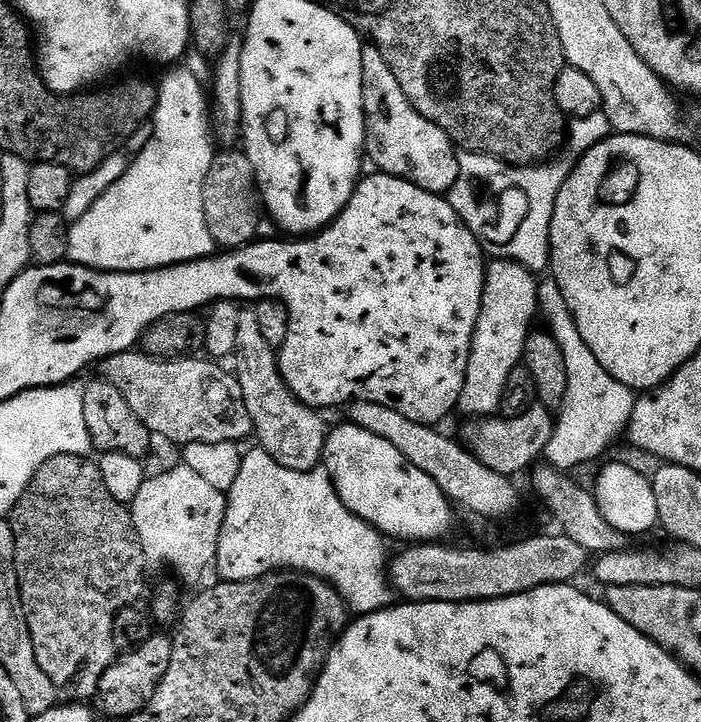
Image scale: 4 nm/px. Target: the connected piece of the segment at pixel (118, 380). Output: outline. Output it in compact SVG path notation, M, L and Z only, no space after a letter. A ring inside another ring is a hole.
M129 350L107 356L99 365L99 375L122 394L152 435L170 438L181 446L194 442L244 442L254 429L242 387L228 368L227 372L211 359L200 359L158 360L143 350Z

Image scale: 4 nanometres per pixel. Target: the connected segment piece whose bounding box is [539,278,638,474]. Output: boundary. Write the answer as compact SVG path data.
M554 278L544 279L539 281L539 311L548 319L547 327L558 346L562 346L562 354L566 358L566 402L558 409L556 429L546 446L543 459L560 472L572 474L575 468L598 459L619 436L621 439L627 433L638 396L633 389L614 379L602 362L594 358L582 334L578 334L574 314L570 314L570 306L566 306L566 298L562 298L558 282Z

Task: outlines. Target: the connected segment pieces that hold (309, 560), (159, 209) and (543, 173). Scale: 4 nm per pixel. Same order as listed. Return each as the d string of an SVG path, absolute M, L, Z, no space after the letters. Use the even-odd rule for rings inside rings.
M259 446L253 452L245 451L240 461L238 478L227 492L228 509L218 538L218 554L214 572L224 582L242 582L259 576L269 576L271 572L295 570L309 572L333 584L338 594L347 604L349 613L365 616L389 607L394 600L394 589L388 579L387 567L390 563L385 537L377 528L371 528L365 520L358 518L338 498L336 485L327 471L315 470L299 472L288 470L264 452Z
M186 64L173 65L165 72L162 82L158 84L156 109L151 121L152 137L145 142L144 149L136 157L131 157L122 176L90 206L82 218L69 227L68 260L73 264L96 268L99 272L149 272L155 268L174 266L178 262L177 257L164 255L174 251L176 244L191 238L195 220L200 226L206 222L202 186L214 155L208 96L195 72Z
M477 152L459 153L460 173L458 182L446 194L447 202L454 206L458 218L472 231L474 238L489 257L497 260L513 260L533 274L544 274L549 271L552 263L552 211L557 201L558 190L565 184L571 172L571 163L554 160L537 166L517 168L493 156L479 156Z

